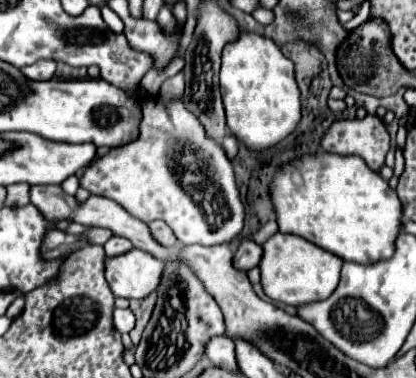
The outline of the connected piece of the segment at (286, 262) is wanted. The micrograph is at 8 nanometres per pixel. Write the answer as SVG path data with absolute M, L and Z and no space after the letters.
M275 233L269 241L263 243L263 257L261 257L261 283L265 293L281 303L287 305L305 305L313 301L327 299L341 279L341 259L337 255L297 237Z

